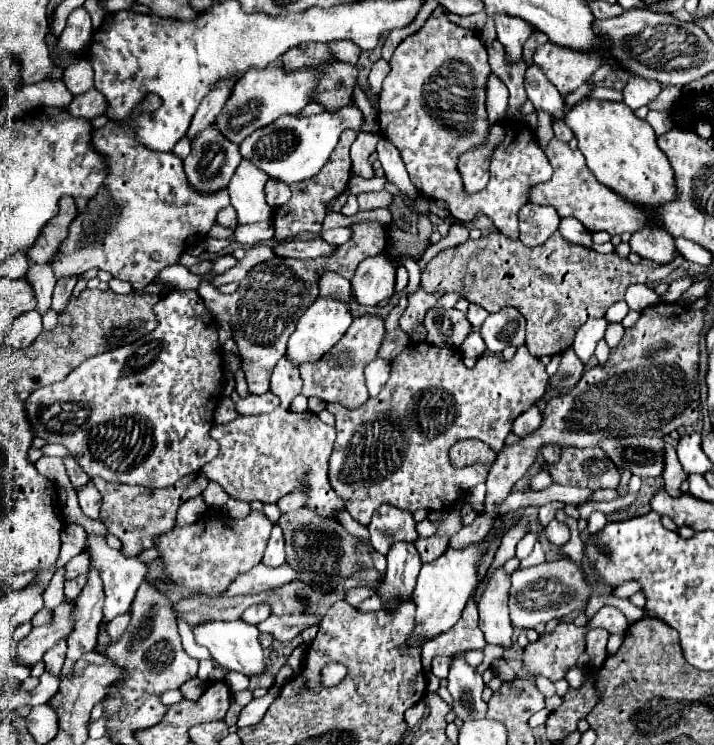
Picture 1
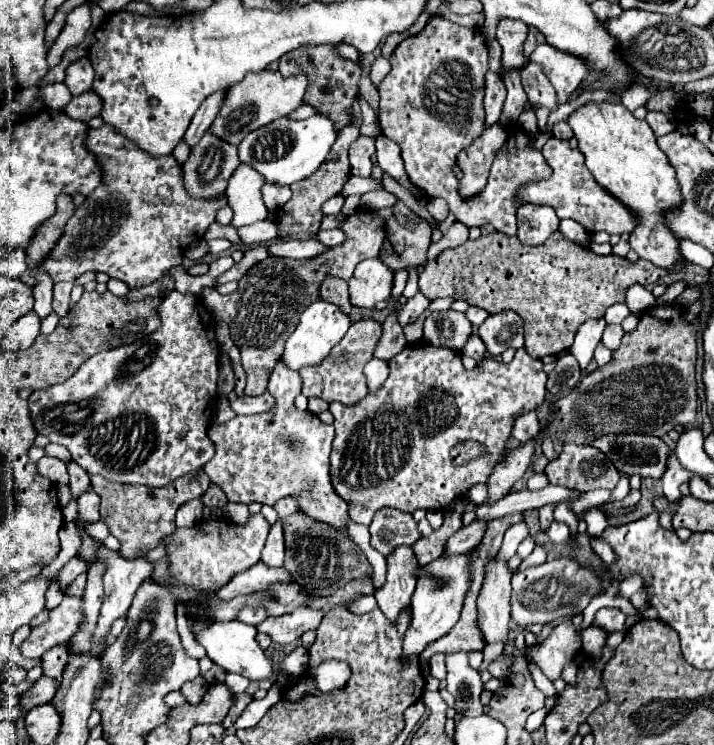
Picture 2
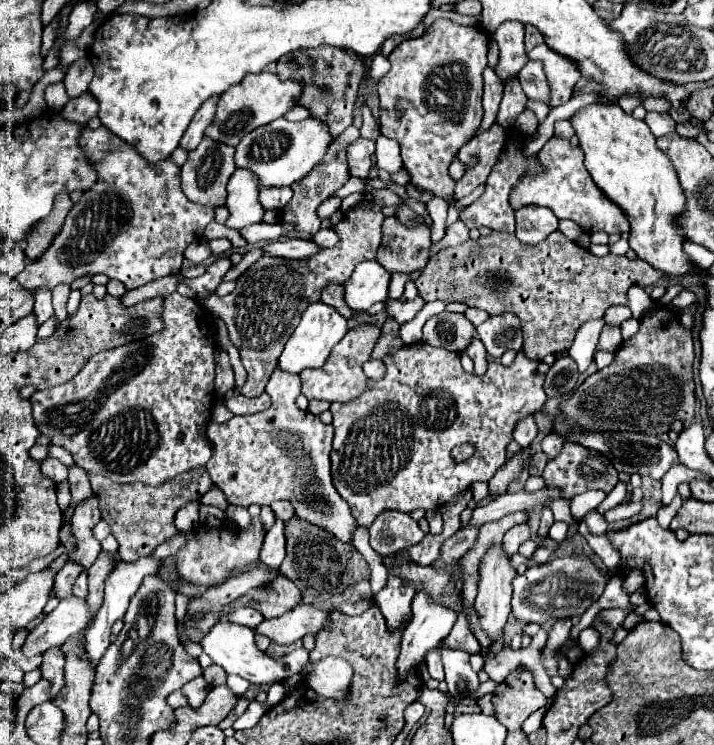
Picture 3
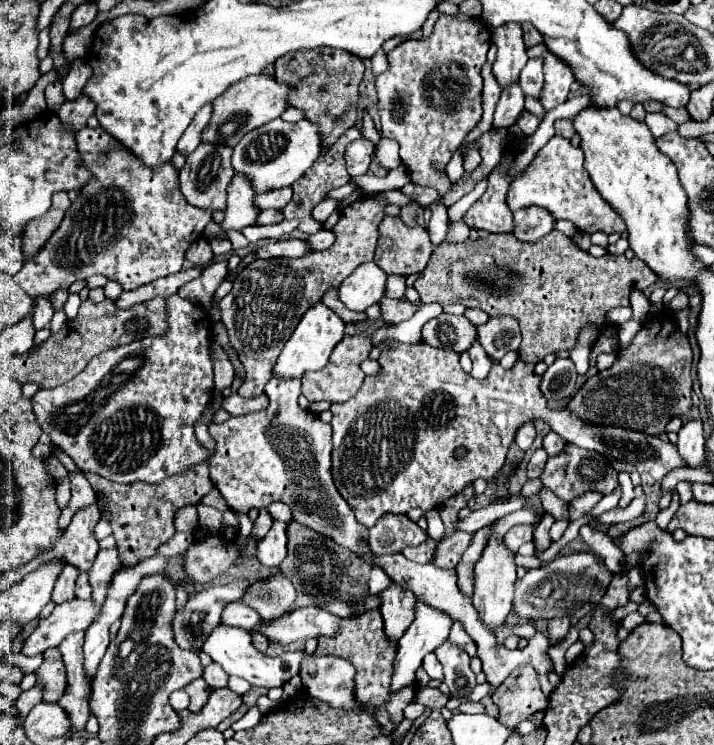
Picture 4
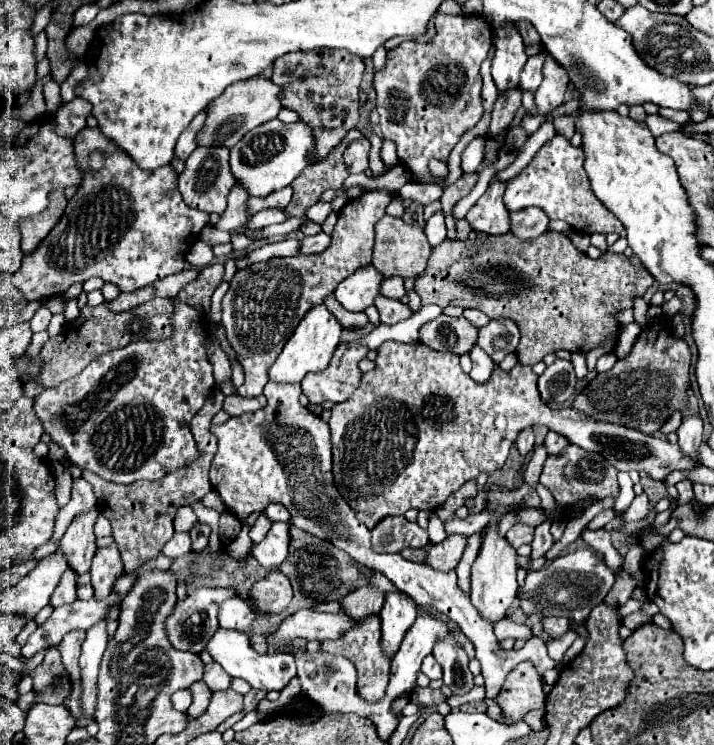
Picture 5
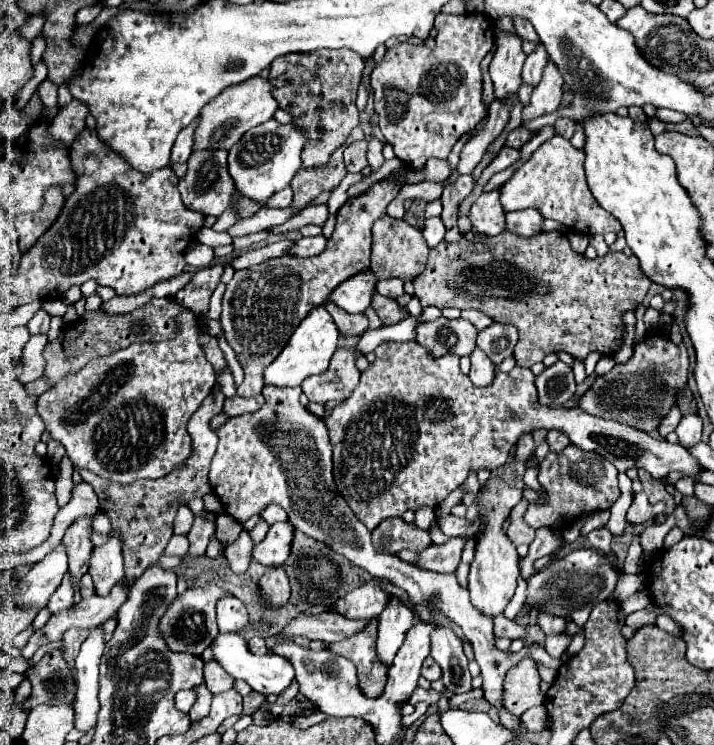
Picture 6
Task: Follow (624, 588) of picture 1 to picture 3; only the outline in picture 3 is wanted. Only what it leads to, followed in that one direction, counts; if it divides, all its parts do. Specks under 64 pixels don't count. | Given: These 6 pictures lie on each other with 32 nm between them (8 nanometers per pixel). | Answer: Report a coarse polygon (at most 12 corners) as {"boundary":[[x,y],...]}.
{"boundary":[[633,569],[625,579],[623,590],[631,595],[645,580],[640,570]]}

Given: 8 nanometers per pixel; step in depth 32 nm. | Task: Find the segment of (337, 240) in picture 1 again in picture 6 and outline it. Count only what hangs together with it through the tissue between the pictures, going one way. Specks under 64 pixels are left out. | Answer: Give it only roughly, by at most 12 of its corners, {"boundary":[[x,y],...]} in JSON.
{"boundary":[[324,234],[300,238],[292,256],[320,254],[328,244]]}

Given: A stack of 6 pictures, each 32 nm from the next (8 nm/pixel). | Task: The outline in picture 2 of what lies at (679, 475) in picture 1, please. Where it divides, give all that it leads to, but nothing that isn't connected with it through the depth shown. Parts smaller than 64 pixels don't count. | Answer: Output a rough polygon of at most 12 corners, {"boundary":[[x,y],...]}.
{"boundary":[[670,452],[668,468],[662,476],[664,496],[678,500],[680,484],[688,482],[692,472],[678,464]]}

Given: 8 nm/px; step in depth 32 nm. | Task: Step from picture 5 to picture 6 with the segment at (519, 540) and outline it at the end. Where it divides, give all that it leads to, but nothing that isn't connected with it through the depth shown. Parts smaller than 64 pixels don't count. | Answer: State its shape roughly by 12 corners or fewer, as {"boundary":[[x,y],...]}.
{"boundary":[[526,498],[512,508],[512,524],[506,530],[514,546],[530,544],[534,528],[522,520]]}

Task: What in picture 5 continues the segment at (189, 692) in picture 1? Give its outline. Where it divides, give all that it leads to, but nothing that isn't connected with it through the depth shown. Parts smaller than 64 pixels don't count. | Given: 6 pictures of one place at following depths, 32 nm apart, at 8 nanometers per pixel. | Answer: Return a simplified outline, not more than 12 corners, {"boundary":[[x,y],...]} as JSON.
{"boundary":[[204,680],[194,682],[188,690],[192,704],[190,716],[206,710],[212,692]]}

